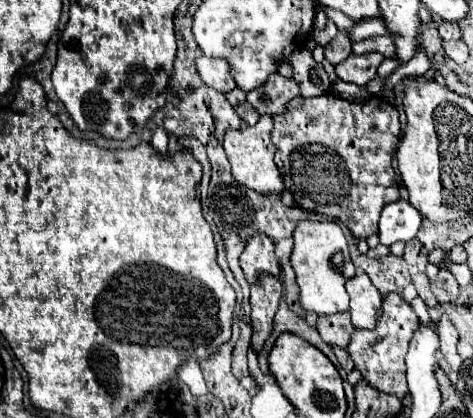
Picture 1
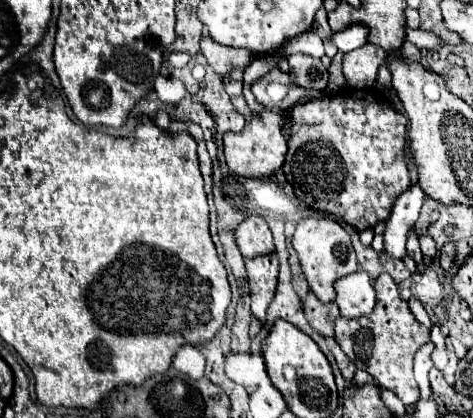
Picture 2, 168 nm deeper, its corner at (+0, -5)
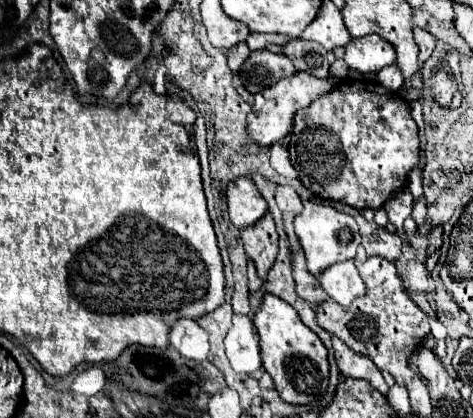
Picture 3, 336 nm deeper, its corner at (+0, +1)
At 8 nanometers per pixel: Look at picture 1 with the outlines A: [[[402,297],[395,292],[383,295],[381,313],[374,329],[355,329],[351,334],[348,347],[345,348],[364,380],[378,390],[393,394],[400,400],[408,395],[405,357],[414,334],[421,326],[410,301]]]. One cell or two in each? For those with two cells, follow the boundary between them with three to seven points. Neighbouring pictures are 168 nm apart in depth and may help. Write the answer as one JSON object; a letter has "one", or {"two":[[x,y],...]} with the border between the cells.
{"A":"one"}

